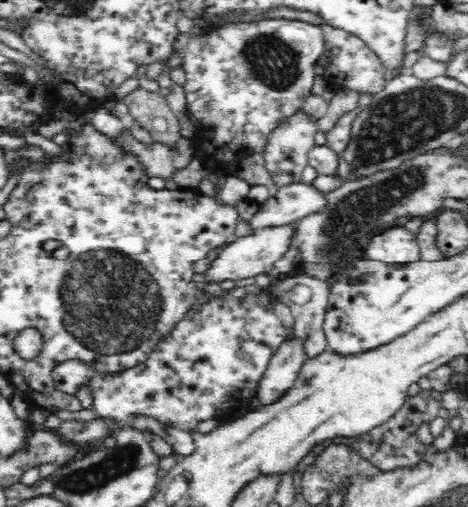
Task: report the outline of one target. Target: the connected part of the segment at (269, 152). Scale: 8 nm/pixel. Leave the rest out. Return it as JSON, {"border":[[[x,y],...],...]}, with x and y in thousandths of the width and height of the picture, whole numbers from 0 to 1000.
{"border":[[[645,217],[609,233],[594,249],[579,256],[566,272],[562,288],[564,327],[577,343],[577,355],[585,367],[603,371],[611,365],[645,361],[645,337],[656,325],[658,298],[675,286],[671,270],[682,264],[679,247],[669,237],[645,225]]]}

